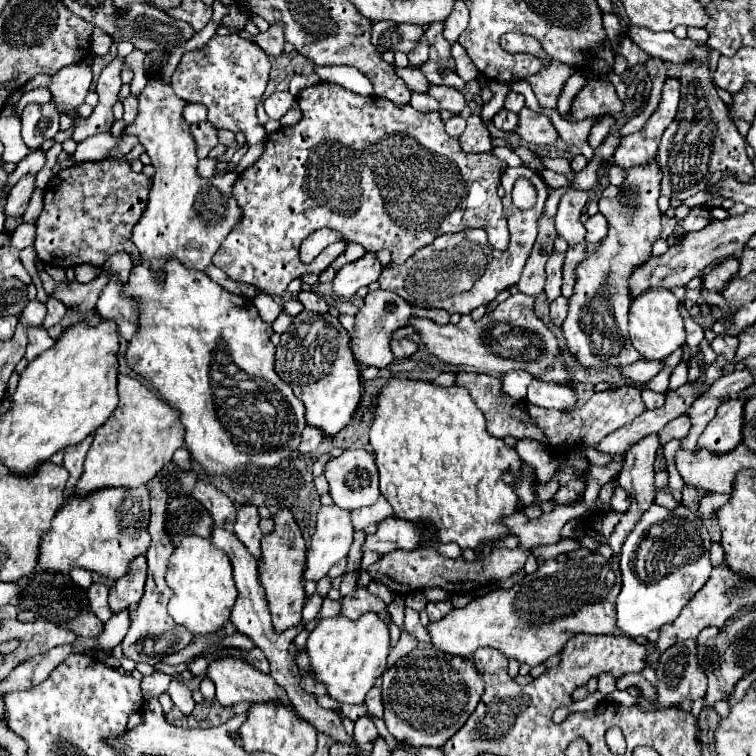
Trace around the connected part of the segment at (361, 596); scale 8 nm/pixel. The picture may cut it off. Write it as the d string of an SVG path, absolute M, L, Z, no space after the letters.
M356 588L352 594L348 594L348 596L342 598L342 614L346 618L358 620L366 612L378 612L378 616L382 616L382 620L386 622L386 626L390 626L386 604L380 598L368 594L364 588Z

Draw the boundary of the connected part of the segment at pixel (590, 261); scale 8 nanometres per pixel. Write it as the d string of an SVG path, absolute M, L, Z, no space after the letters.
M656 160L650 164L634 166L626 170L624 184L616 198L600 198L600 214L608 220L608 234L600 242L598 250L576 266L576 286L570 298L570 310L562 324L570 352L586 368L594 366L624 366L640 360L638 350L628 338L628 308L630 288L628 278L638 264L644 264L652 256L652 244L662 232L662 214L658 210L662 172Z

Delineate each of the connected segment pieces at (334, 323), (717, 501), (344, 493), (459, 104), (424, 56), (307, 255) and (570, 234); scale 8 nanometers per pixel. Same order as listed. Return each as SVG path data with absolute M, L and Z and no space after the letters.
M302 310L292 318L292 326L280 336L274 356L274 370L302 400L308 426L314 426L322 430L324 436L332 438L350 424L360 402L360 374L348 348L348 332L340 326L336 316Z
M709 492L702 498L699 504L699 512L704 516L712 516L712 514L721 506L726 504L730 499L729 494L719 494Z
M348 450L326 464L324 472L334 504L344 510L370 506L378 500L378 468L366 450Z
M430 86L428 94L434 96L440 102L442 110L450 110L450 112L460 114L462 108L466 106L464 94L460 90L456 90L456 88L450 88L450 86Z
M420 40L418 46L408 52L408 60L410 60L410 66L414 66L414 68L418 68L422 62L428 60L428 44L426 44L426 40Z
M322 228L314 234L310 234L304 242L302 242L302 248L300 248L300 260L302 262L312 262L328 244L332 242L338 242L342 240L342 234L340 232L334 232L330 228Z
M572 190L566 192L558 204L558 212L554 216L556 220L556 232L570 244L576 246L584 242L584 224L580 222L580 214L588 204L588 192Z

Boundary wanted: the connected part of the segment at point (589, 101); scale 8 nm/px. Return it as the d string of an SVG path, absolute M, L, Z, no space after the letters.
M590 80L576 96L568 120L576 122L590 116L616 114L622 112L622 108L624 104L608 80Z

